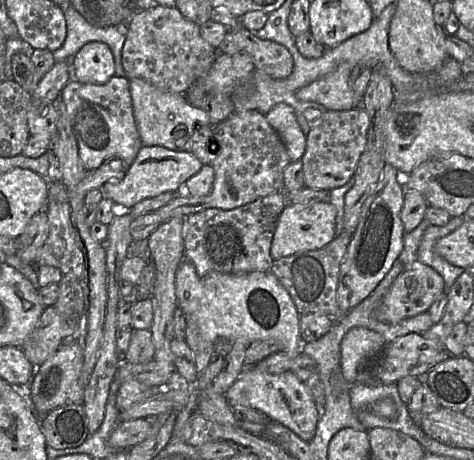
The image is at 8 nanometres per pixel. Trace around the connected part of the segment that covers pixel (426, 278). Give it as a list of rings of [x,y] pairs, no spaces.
[[[417,260],[404,267],[395,278],[383,300],[372,311],[373,316],[381,323],[397,324],[405,318],[428,311],[434,301],[446,292],[446,289],[442,276],[432,267]]]

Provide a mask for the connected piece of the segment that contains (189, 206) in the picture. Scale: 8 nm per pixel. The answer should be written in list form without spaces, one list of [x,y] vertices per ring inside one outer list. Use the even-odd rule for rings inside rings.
[[[257,110],[237,111],[211,128],[219,144],[219,153],[211,164],[215,174],[211,192],[205,196],[182,193],[166,206],[135,219],[130,225],[134,241],[146,240],[155,229],[171,218],[187,217],[209,208],[231,210],[283,191],[283,172],[291,161],[283,141],[264,114]]]

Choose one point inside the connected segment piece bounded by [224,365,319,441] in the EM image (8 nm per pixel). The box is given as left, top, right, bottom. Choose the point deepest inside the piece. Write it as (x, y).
(283, 397)

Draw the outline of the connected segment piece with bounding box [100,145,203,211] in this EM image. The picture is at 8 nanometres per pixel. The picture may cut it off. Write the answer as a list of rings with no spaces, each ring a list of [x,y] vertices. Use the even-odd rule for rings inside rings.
[[[145,146],[139,150],[133,163],[127,168],[122,179],[106,182],[101,187],[103,198],[112,200],[120,210],[129,210],[135,204],[147,198],[153,198],[165,192],[179,192],[185,182],[197,174],[203,164],[189,151],[173,151],[162,146]]]

